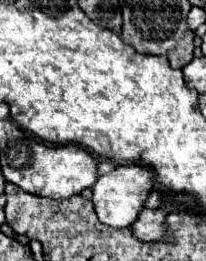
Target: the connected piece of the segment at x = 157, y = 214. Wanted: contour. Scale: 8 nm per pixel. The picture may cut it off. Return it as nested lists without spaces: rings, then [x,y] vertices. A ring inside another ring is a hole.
[[[142,209],[138,219],[130,225],[130,231],[140,241],[164,239],[164,219],[166,213],[160,209]]]

